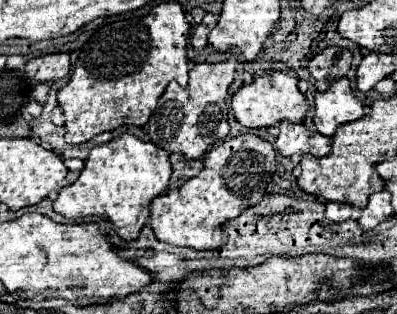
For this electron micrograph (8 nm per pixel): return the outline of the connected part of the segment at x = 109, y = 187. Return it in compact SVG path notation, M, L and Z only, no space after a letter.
M121 134L107 144L95 146L89 152L83 172L79 178L65 186L57 200L53 202L53 210L71 220L81 220L87 216L107 216L115 224L115 232L133 240L139 236L141 228L149 216L149 202L167 190L171 176L169 152L157 148L153 142L143 142L133 134Z

